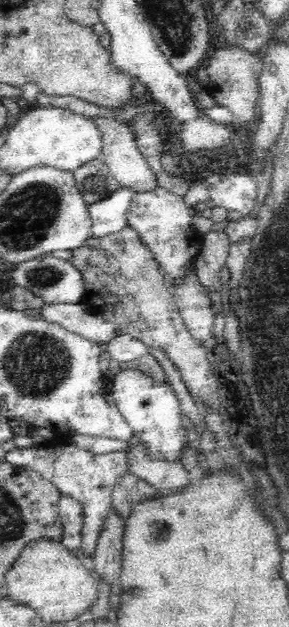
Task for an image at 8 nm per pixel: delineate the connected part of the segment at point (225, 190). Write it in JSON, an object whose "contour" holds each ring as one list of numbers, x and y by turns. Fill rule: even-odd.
{"contour":[[226,172,219,182,207,189,207,197,217,207,228,211,235,210,248,218,257,203,258,185,252,174,242,175,238,172]]}

